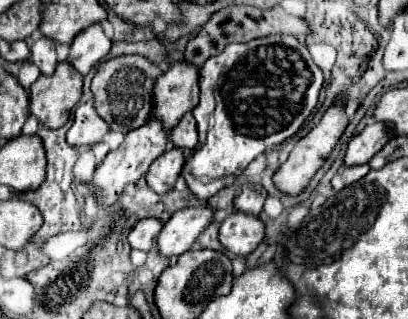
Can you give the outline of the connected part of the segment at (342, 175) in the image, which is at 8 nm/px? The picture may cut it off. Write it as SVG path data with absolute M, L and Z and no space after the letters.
M344 165L344 167L336 173L336 177L332 179L334 191L340 191L340 189L344 189L344 187L356 183L356 181L362 179L368 171L370 171L368 165L358 165L358 167L356 167L356 165L354 165L354 167L346 167L346 165Z

